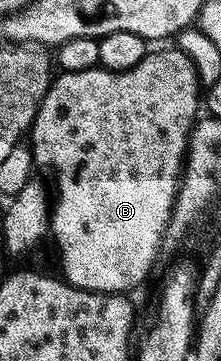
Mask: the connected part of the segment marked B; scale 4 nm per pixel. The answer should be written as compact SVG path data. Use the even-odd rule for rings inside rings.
M179 48L156 50L145 54L144 59L129 70L114 71L97 68L73 74L61 73L53 77L46 96L36 110L36 118L30 127L30 149L33 163L52 173L56 181L54 197L51 199L50 239L60 253L60 270L63 281L79 290L89 290L95 294L128 294L135 286L140 286L148 278L156 257L160 254L160 241L165 241L168 221L172 219L172 205L176 191L180 188L180 175L184 169L184 156L188 153L188 136L197 121L196 109L202 106L202 83L194 64Z

